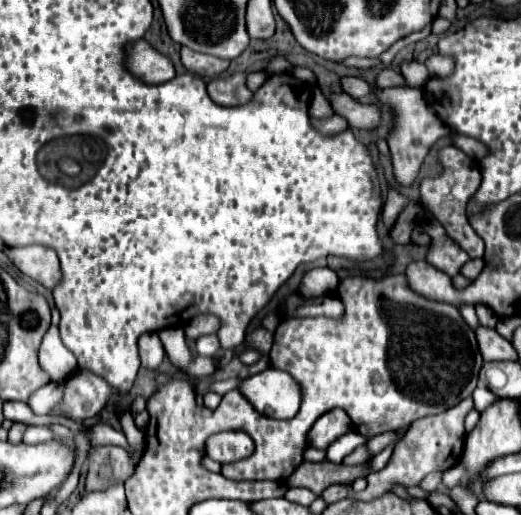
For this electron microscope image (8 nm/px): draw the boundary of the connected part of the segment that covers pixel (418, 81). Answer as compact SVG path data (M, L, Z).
M405 62L401 66L401 74L411 88L423 88L425 82L429 80L429 72L425 64L419 64L419 62Z

